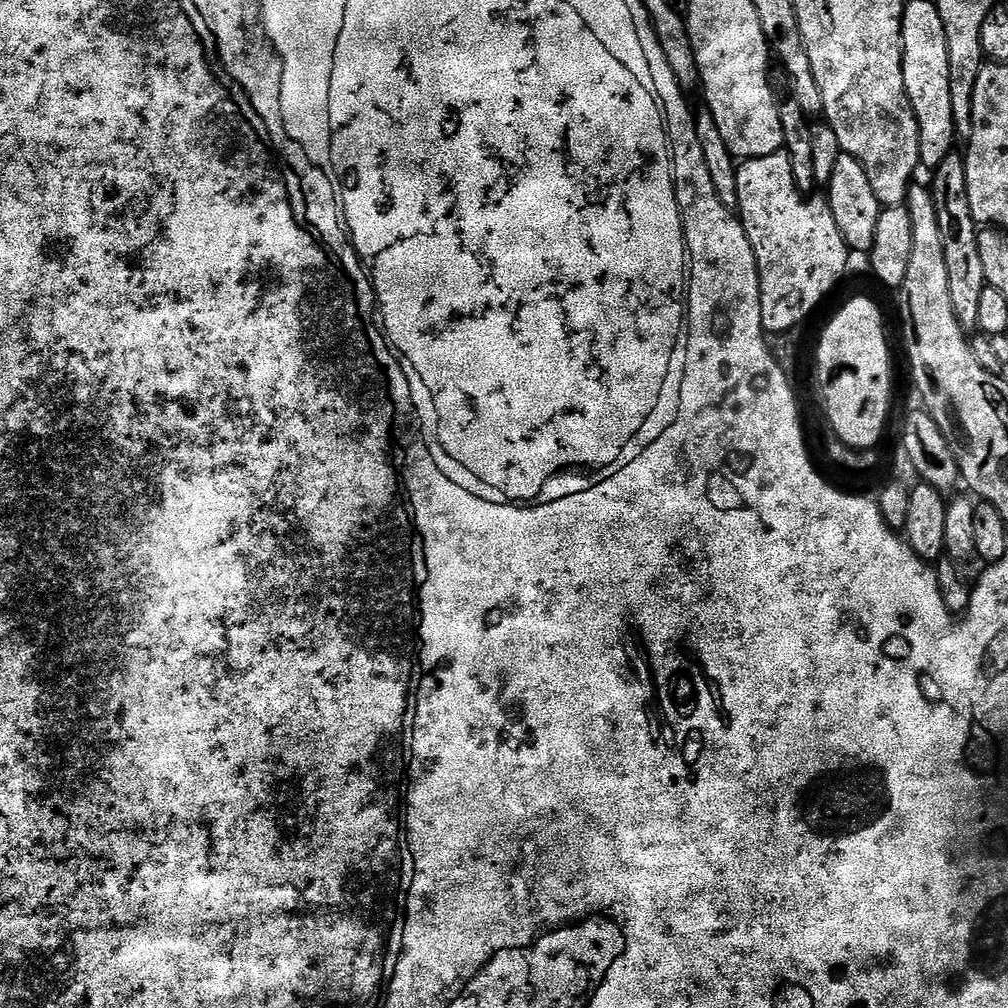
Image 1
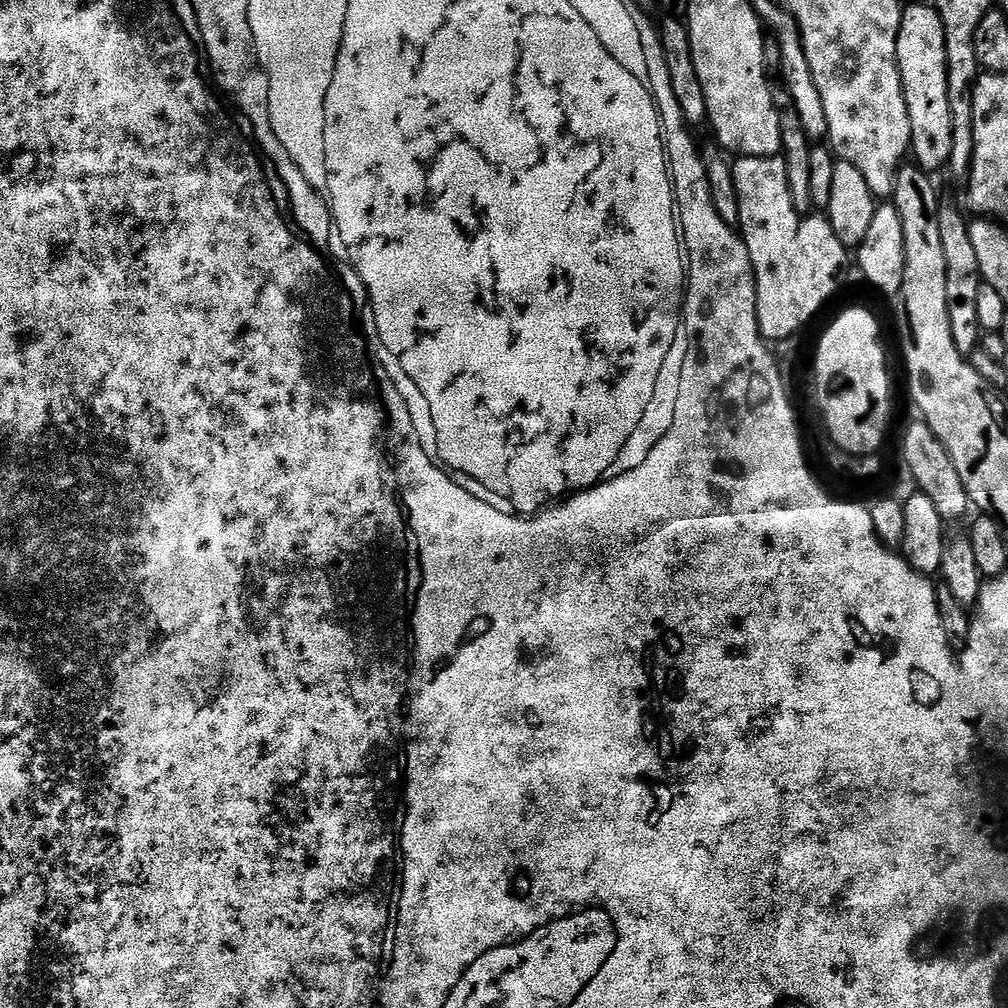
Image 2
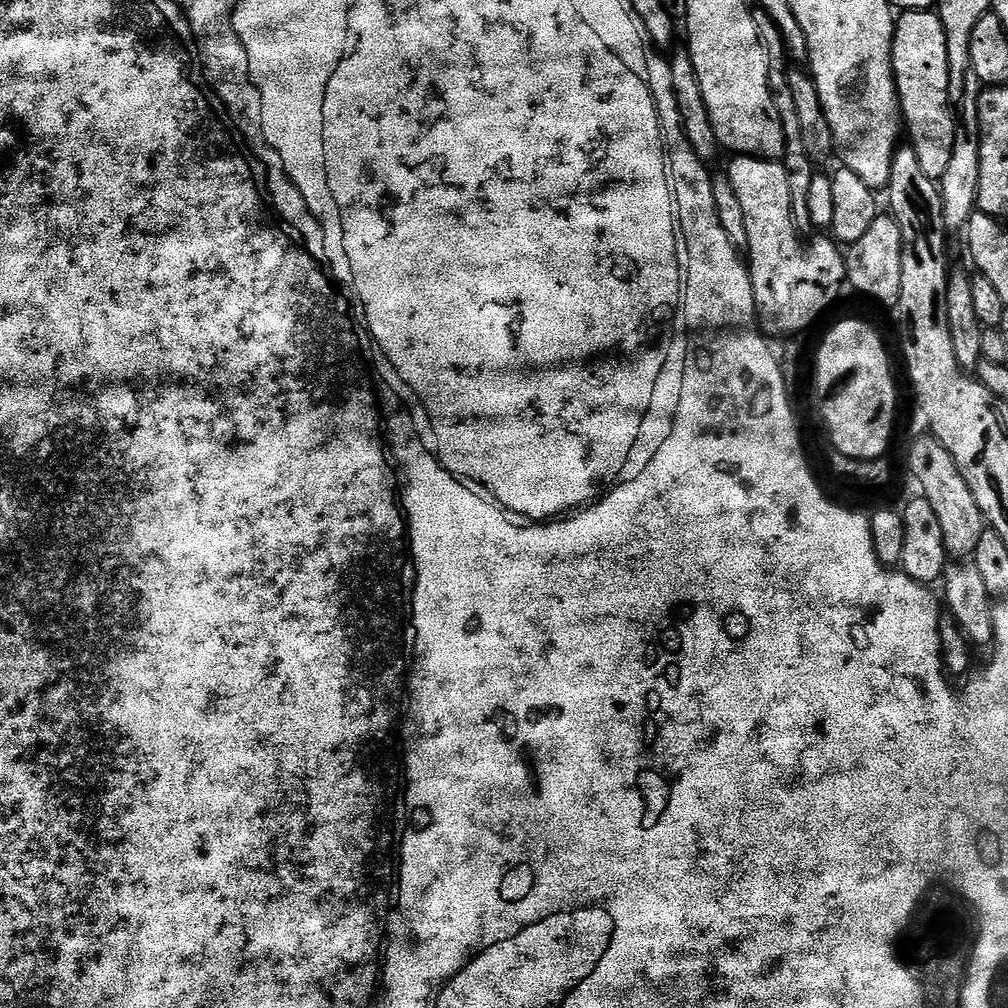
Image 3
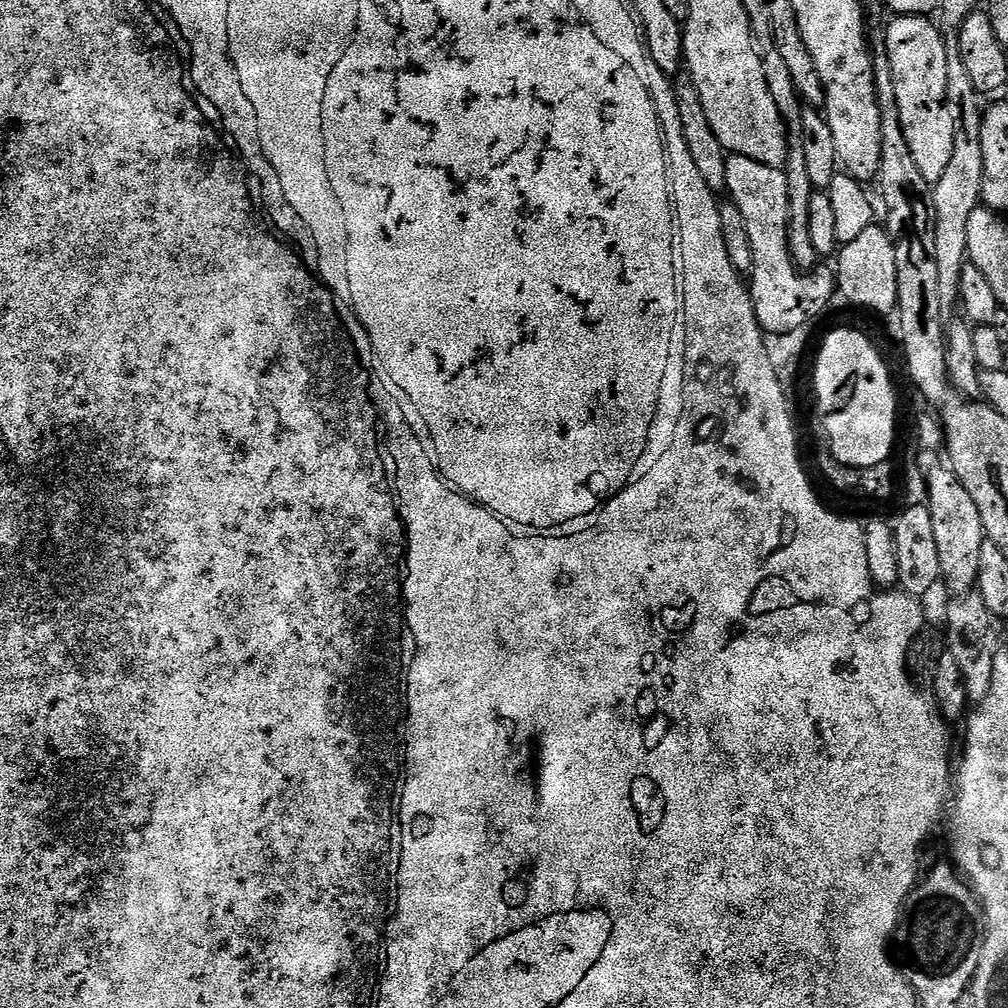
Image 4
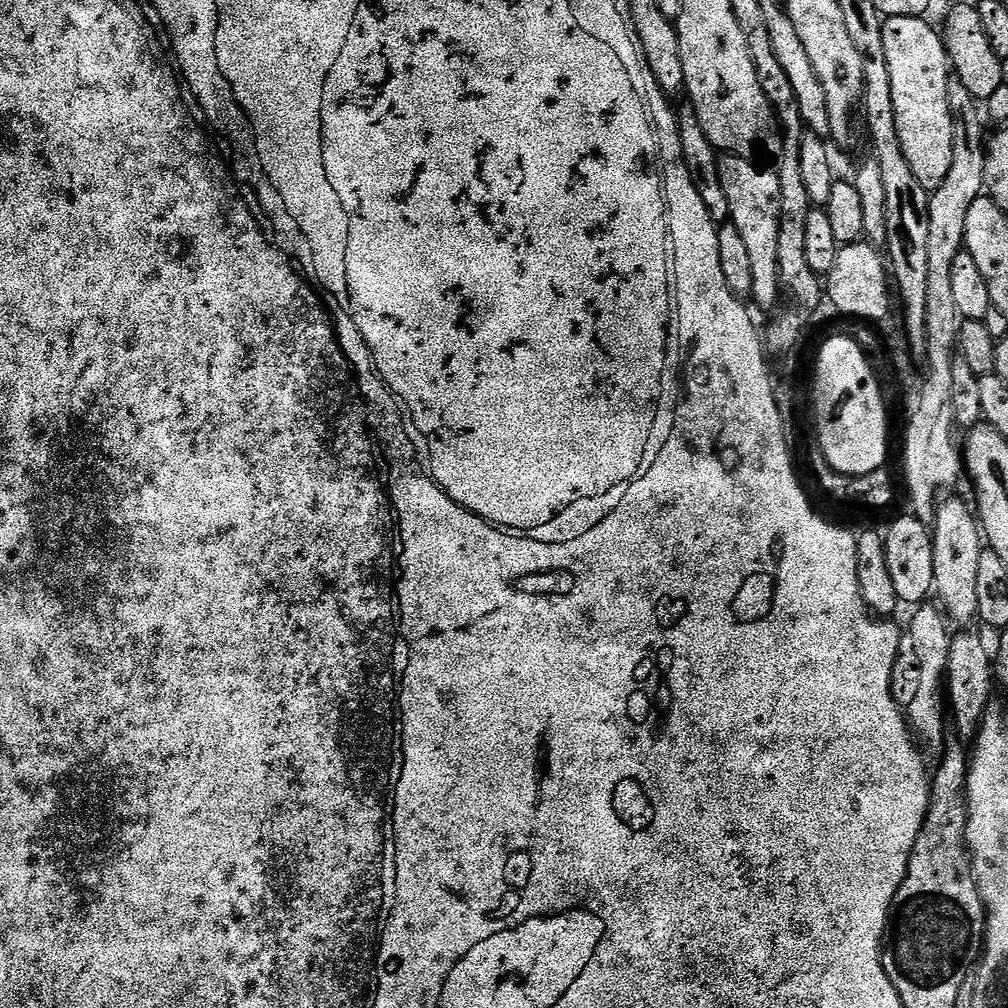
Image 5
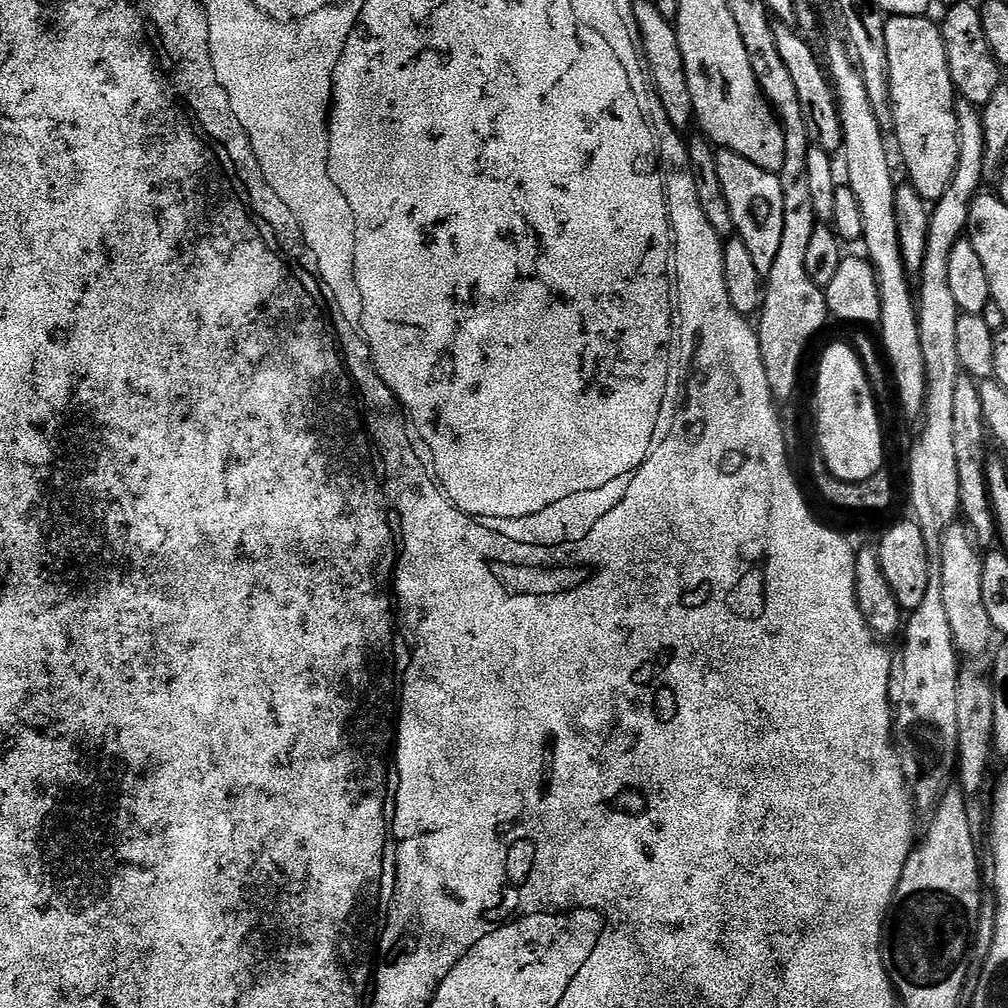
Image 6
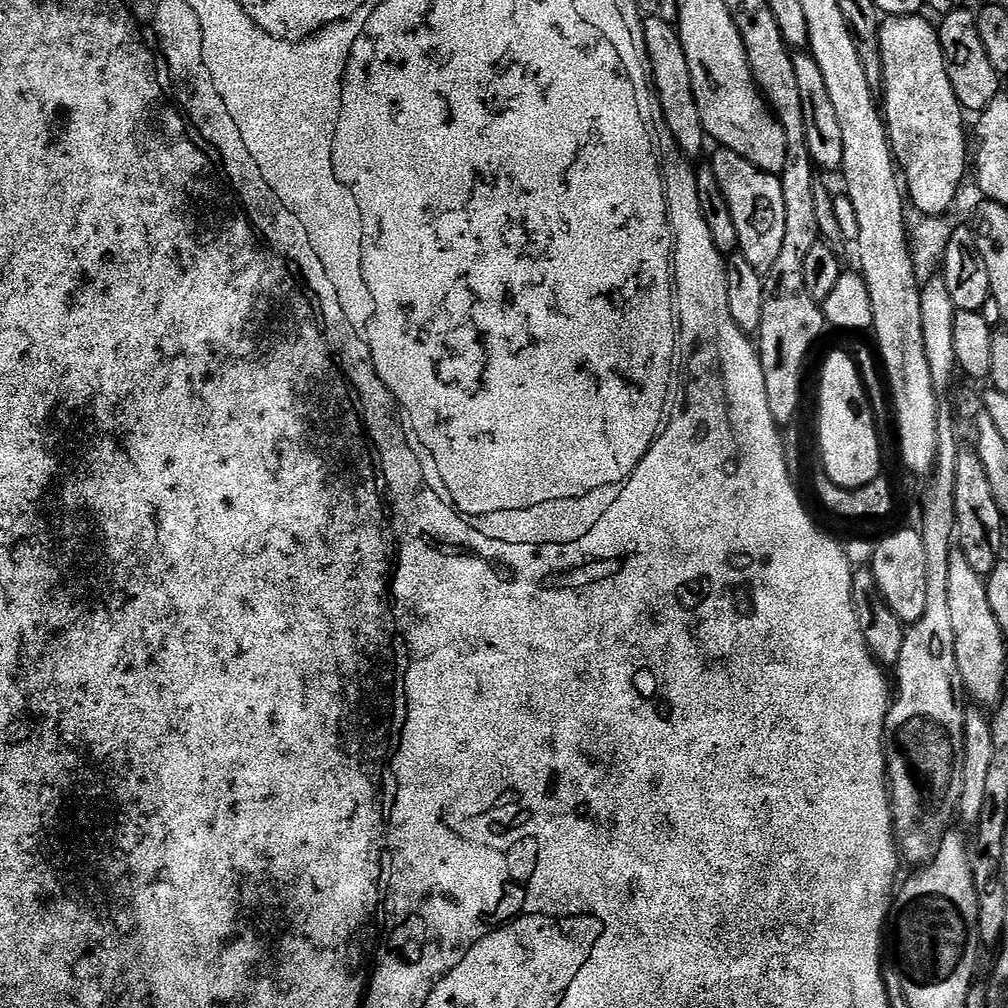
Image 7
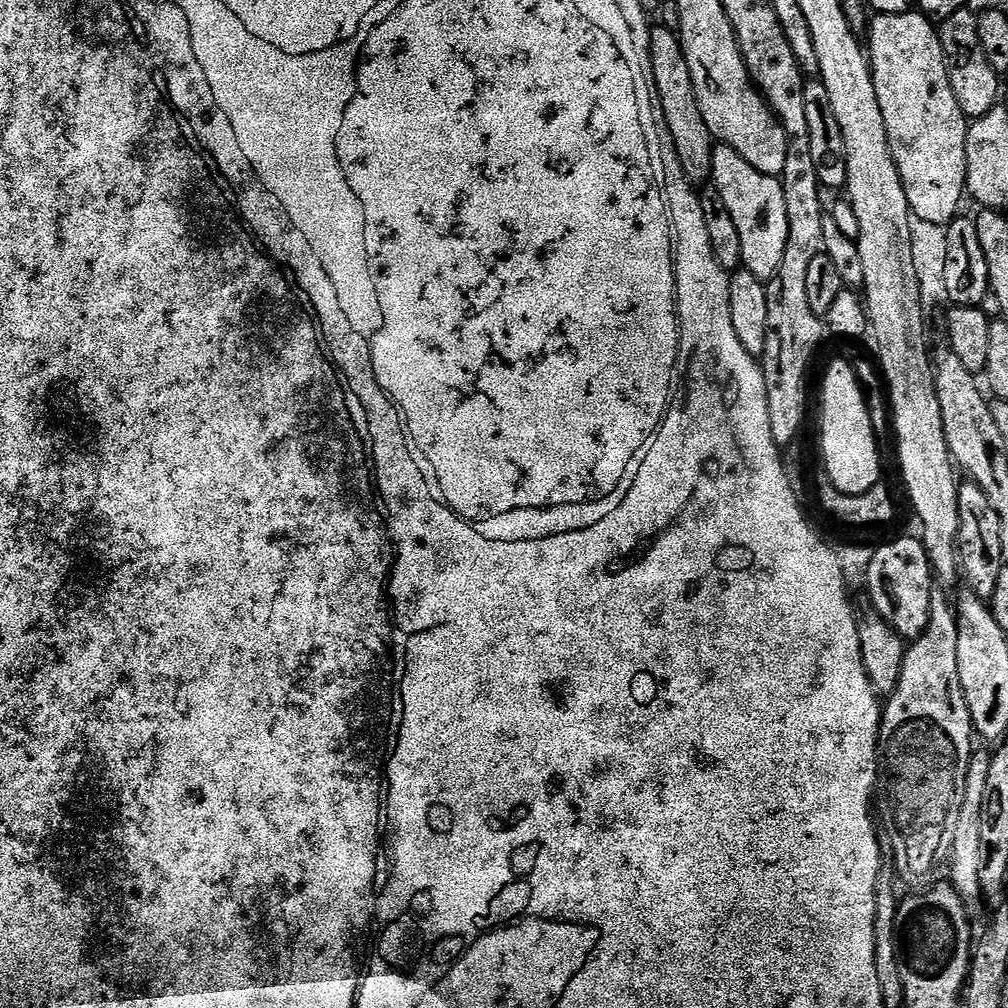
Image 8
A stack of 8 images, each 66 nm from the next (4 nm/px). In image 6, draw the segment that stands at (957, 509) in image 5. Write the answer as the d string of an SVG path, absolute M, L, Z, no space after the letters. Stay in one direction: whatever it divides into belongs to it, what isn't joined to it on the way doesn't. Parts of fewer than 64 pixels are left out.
M957 522L948 527L940 543L938 555L938 566L942 570L942 602L946 606L950 634L957 653L964 658L984 655L987 657L993 647L994 629L990 622L990 614L986 614L986 605L982 602L984 562L976 545L968 537L968 531L964 529L963 523Z

